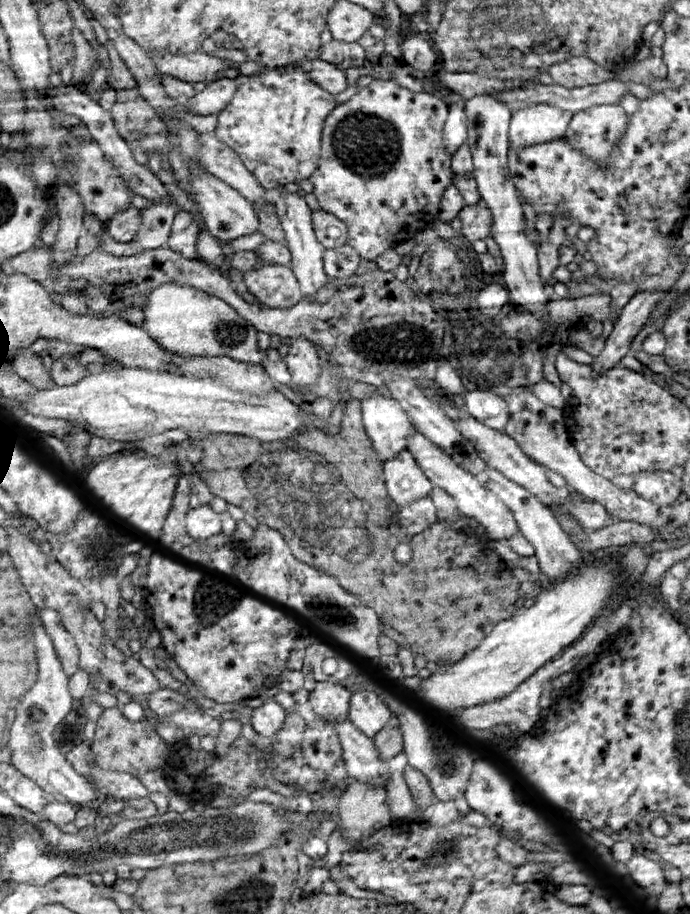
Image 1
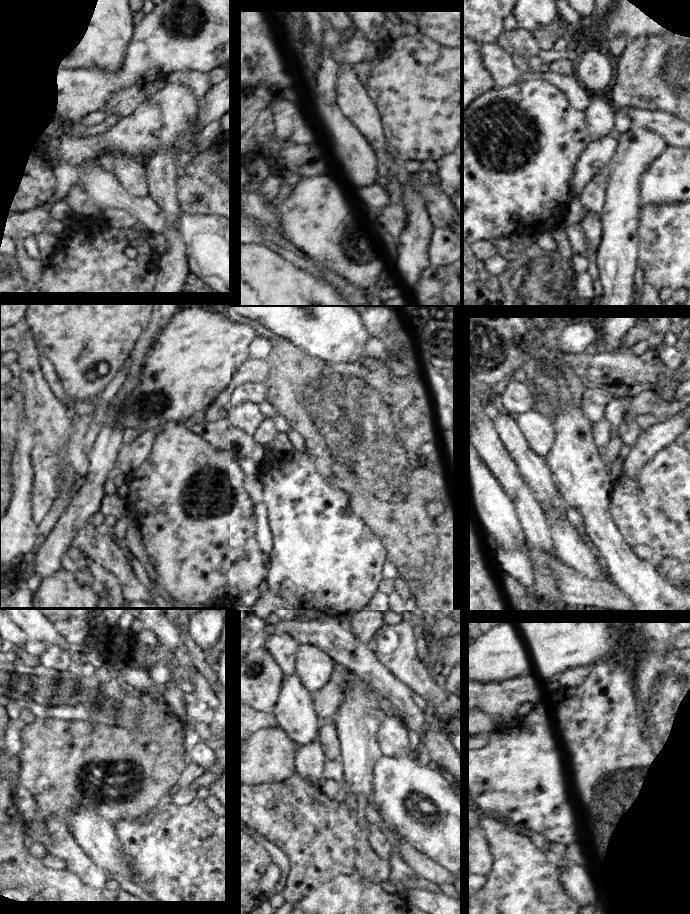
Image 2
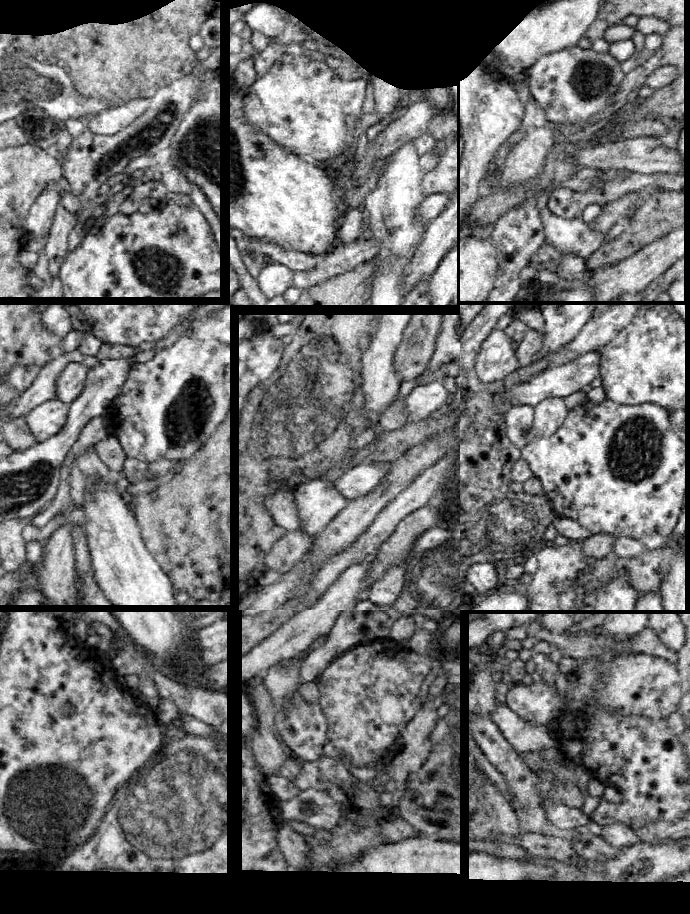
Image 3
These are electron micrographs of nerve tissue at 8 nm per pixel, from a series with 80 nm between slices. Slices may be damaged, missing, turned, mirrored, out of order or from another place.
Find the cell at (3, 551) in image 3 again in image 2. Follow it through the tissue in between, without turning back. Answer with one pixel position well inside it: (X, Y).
(393, 736)

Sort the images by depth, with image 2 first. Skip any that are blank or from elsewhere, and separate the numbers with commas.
2, 1, 3

